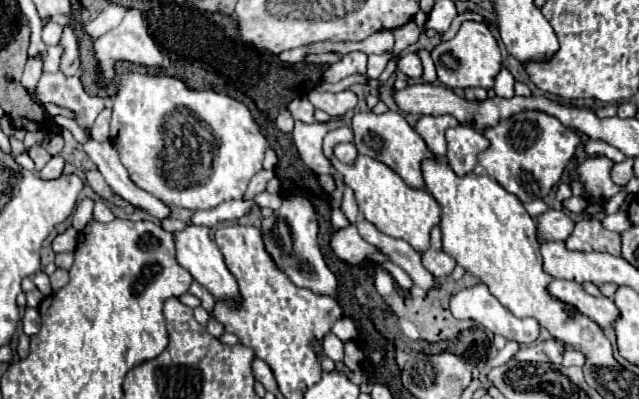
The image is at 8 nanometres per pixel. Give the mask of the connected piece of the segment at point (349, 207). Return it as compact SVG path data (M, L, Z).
M346 187L346 191L344 191L342 211L344 211L344 215L348 217L350 223L356 223L356 221L360 219L360 211L358 211L358 205L356 205L356 201L354 201L354 193L352 193L348 187Z

